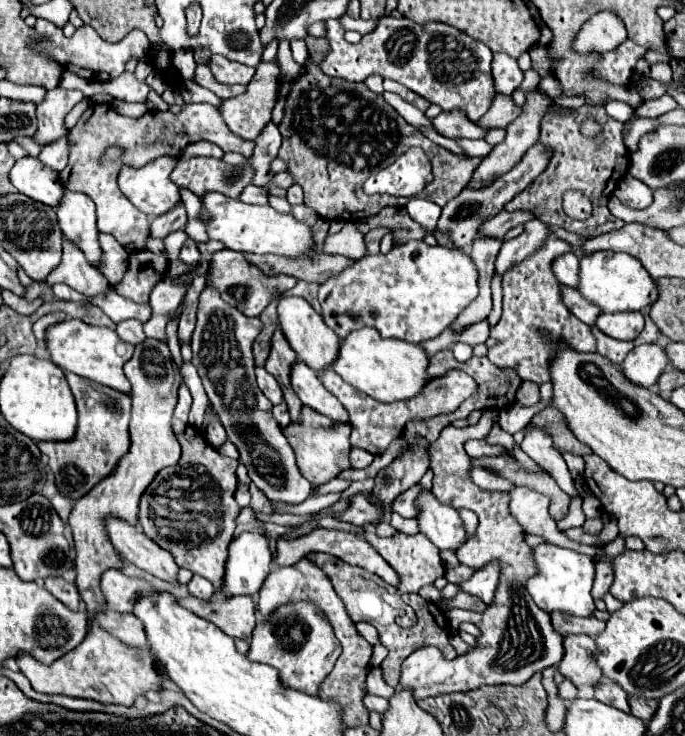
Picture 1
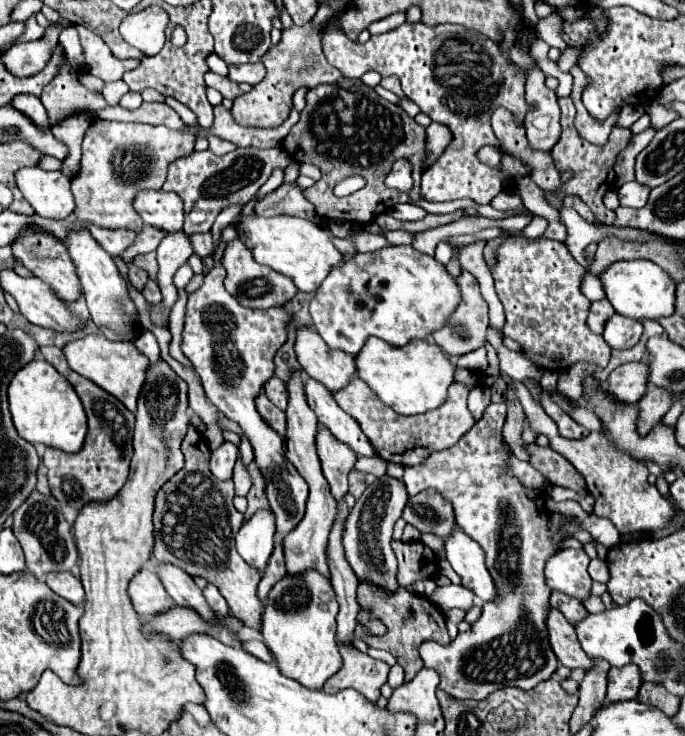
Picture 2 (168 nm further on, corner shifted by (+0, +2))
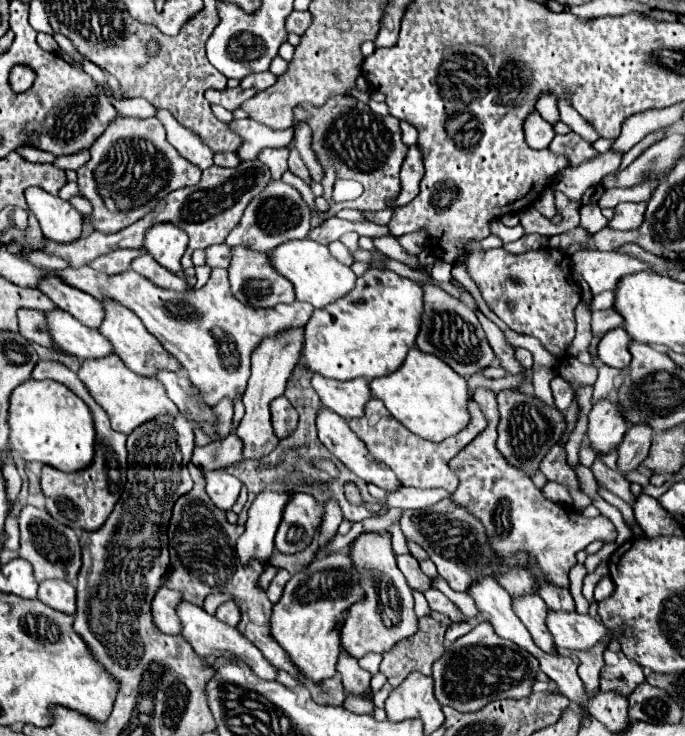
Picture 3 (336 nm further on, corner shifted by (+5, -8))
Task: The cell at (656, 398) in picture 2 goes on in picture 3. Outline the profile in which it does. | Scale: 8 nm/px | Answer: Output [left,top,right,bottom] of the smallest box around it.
[618,422,652,472]

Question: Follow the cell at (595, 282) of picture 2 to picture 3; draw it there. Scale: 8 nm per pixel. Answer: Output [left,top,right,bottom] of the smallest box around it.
[592,292,612,310]

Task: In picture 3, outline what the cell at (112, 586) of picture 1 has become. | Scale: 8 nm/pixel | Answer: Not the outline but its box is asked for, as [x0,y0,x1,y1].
[152,588,182,634]

